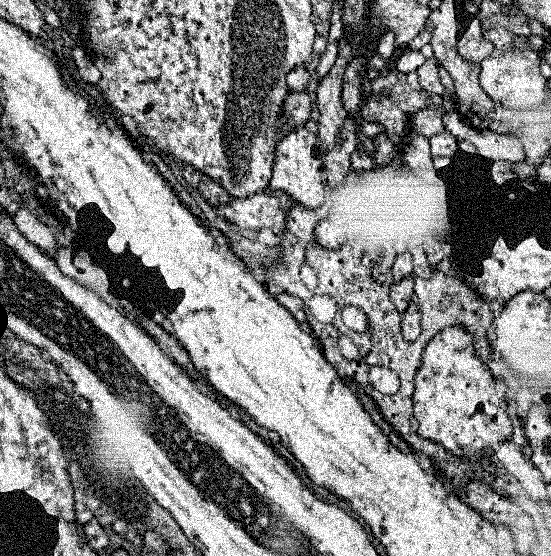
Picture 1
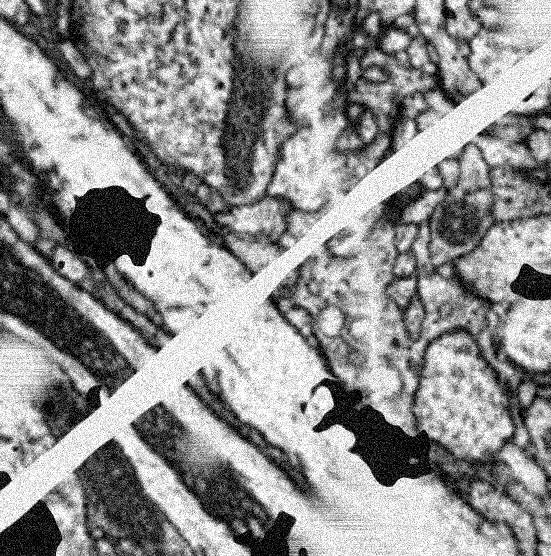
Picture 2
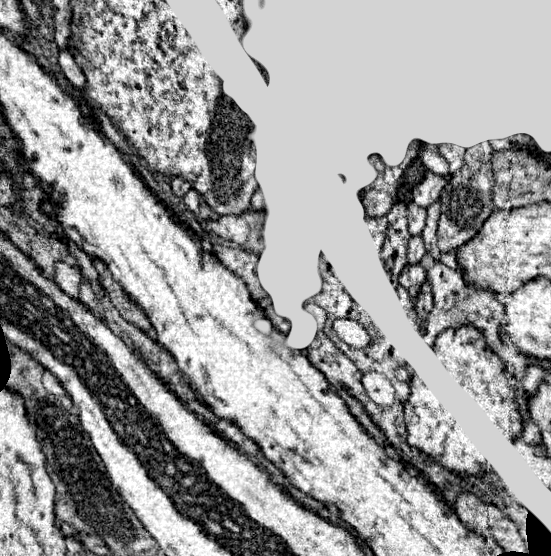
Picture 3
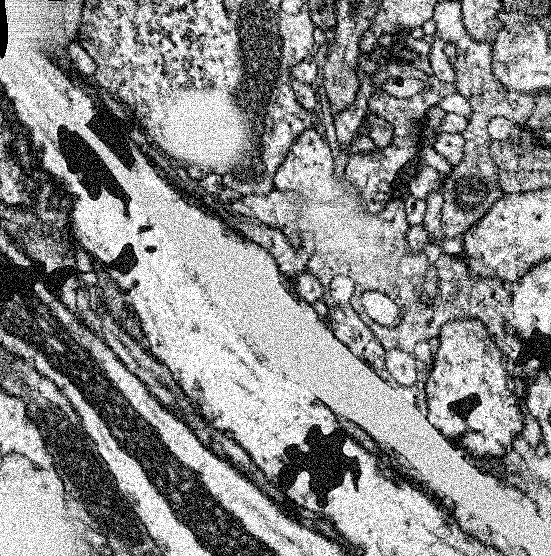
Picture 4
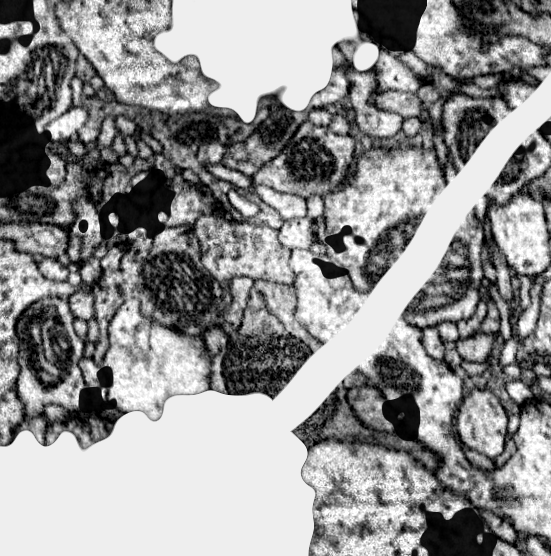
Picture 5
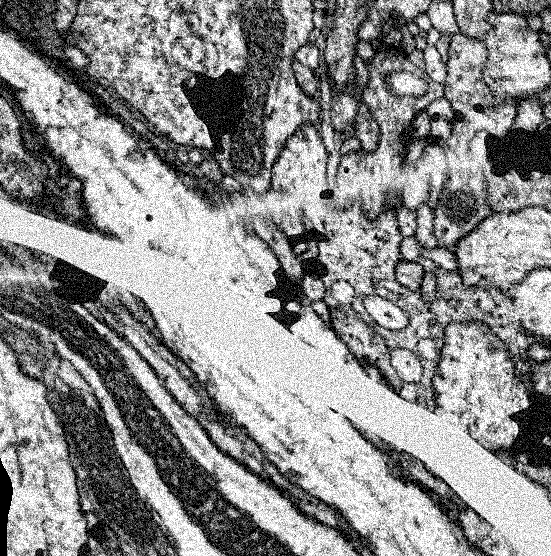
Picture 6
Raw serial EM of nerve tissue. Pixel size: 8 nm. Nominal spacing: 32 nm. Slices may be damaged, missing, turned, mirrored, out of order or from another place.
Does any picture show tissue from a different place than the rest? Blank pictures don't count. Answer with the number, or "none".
5

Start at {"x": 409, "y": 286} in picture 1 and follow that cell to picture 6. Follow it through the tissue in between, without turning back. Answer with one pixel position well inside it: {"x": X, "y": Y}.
{"x": 409, "y": 272}

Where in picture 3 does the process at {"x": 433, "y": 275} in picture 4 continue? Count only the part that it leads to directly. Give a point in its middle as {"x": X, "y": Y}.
{"x": 425, "y": 299}

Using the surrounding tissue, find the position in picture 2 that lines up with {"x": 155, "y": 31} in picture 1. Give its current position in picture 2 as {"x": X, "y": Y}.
{"x": 153, "y": 34}

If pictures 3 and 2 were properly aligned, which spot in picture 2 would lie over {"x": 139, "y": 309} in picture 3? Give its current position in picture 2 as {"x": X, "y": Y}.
{"x": 142, "y": 297}

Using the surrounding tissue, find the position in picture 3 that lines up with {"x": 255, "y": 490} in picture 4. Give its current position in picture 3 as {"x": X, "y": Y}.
{"x": 260, "y": 478}

